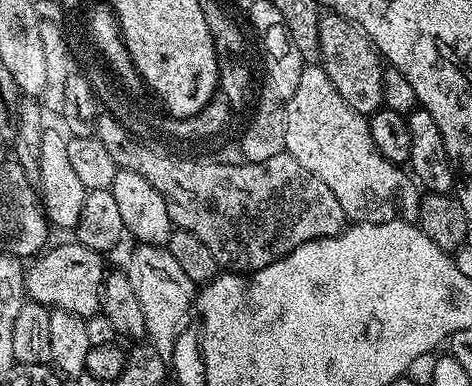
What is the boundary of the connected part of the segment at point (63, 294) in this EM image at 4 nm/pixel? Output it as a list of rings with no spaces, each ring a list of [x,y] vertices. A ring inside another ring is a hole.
[[[77,242],[70,244],[58,244],[47,247],[33,261],[34,265],[26,268],[26,294],[29,299],[35,300],[37,304],[42,304],[51,310],[60,308],[65,312],[71,312],[83,318],[99,315],[100,312],[100,293],[102,291],[102,282],[106,278],[108,265],[105,264],[103,253],[88,250],[88,246]]]

